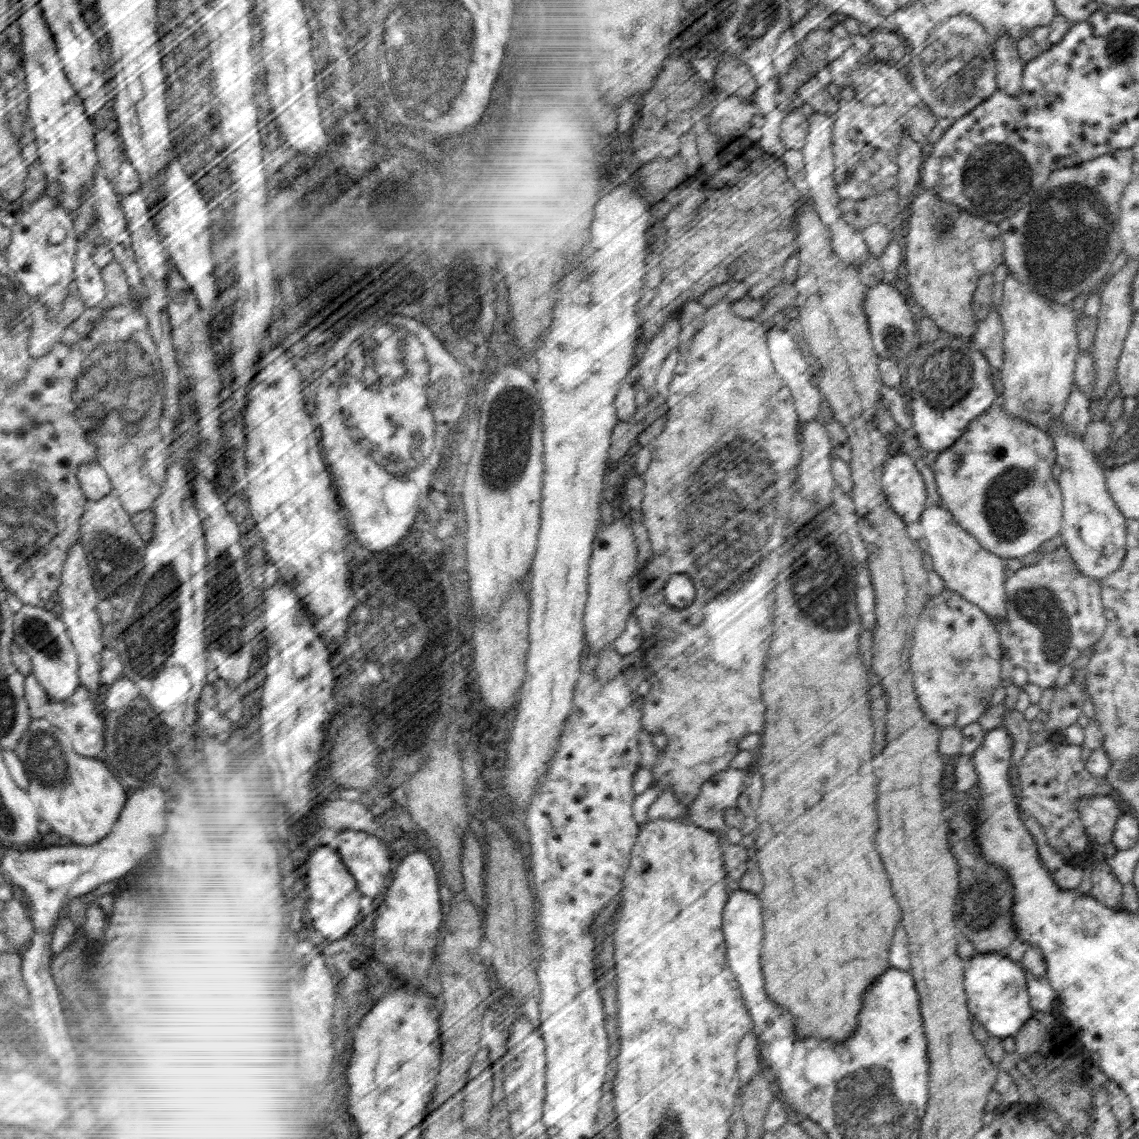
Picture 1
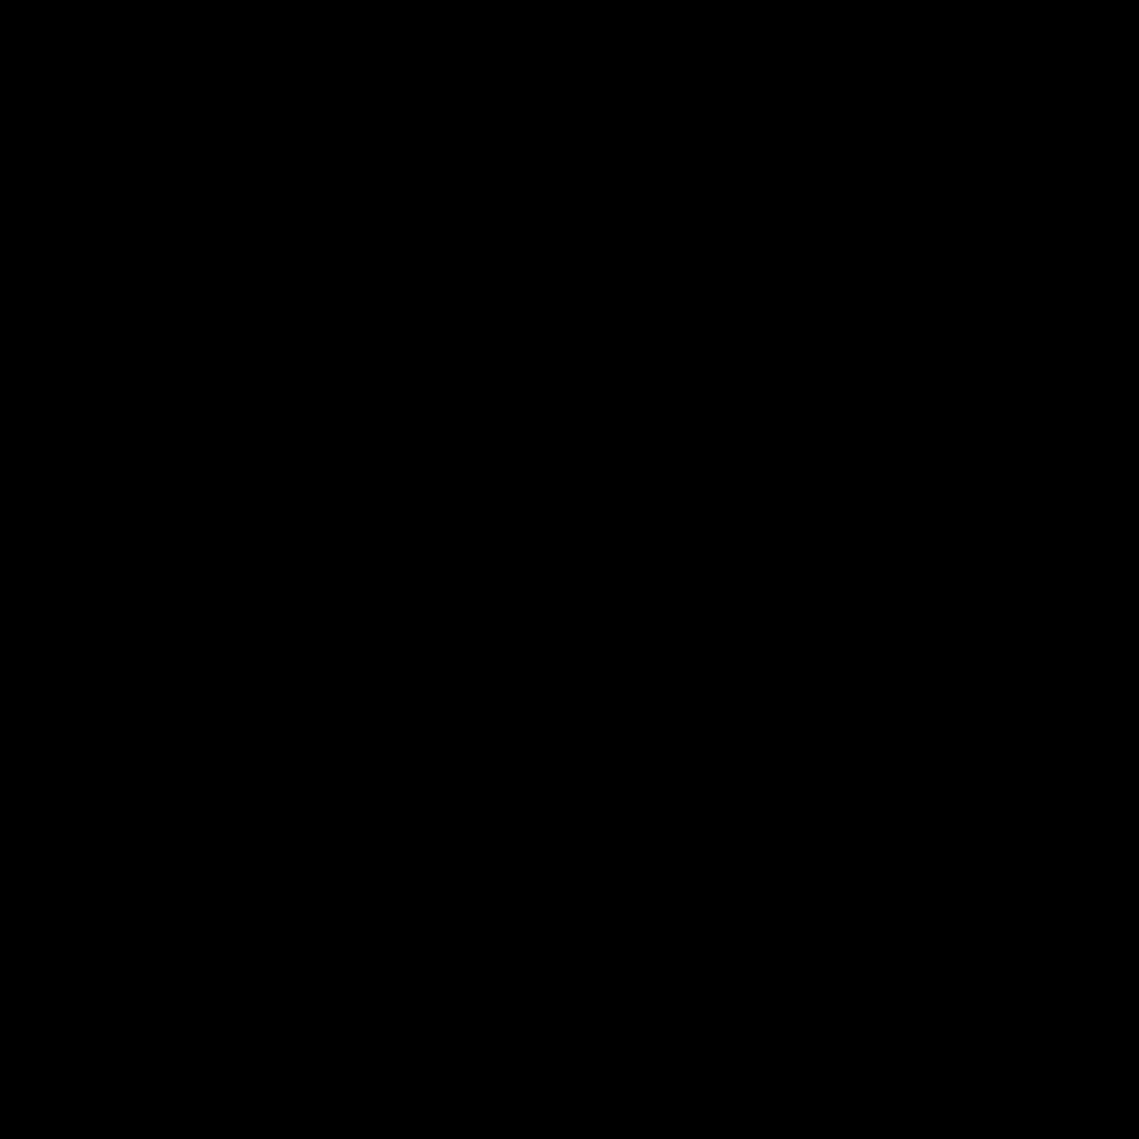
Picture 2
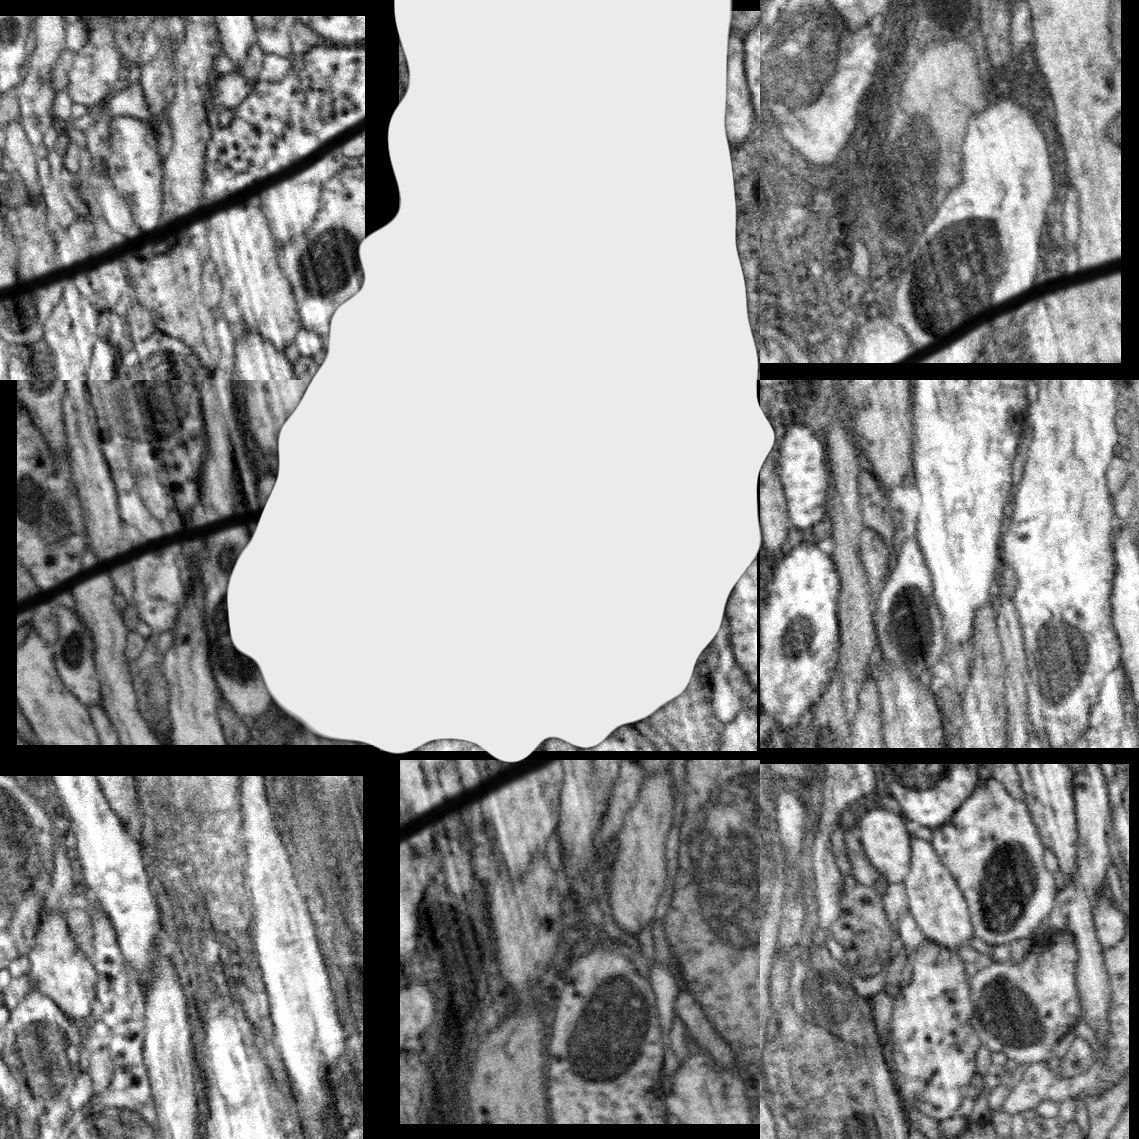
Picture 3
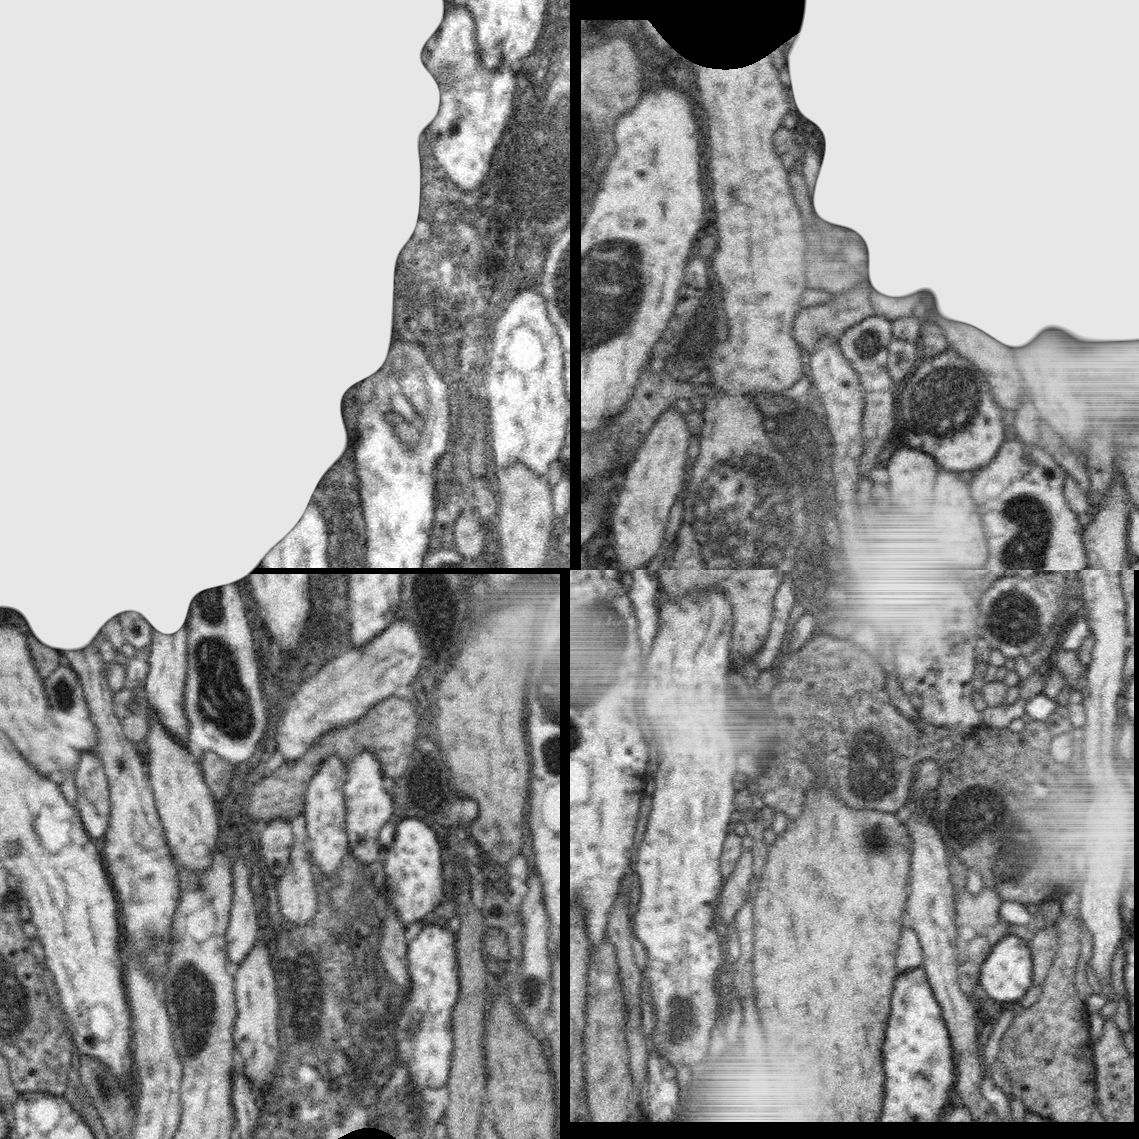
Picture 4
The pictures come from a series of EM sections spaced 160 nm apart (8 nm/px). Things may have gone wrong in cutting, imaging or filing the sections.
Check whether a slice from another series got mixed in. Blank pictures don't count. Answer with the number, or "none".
none

